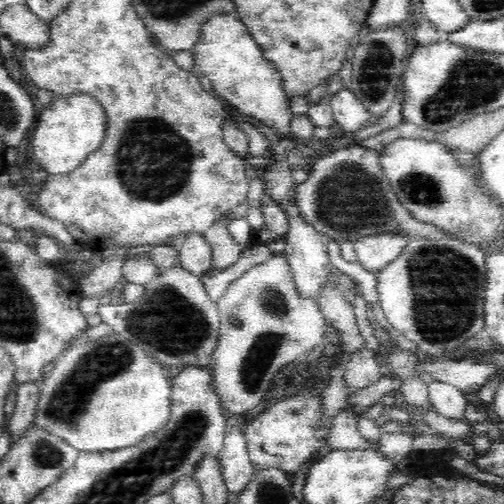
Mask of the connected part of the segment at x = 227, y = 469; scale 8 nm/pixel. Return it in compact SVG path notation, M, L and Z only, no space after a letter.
M231 419L225 433L224 449L220 454L224 481L228 485L230 495L238 495L243 492L255 471L242 430L242 419Z

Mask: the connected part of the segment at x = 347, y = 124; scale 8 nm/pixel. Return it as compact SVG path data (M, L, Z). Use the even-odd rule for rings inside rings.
M343 88L334 95L330 106L333 112L333 122L346 132L358 132L370 120L371 114L368 108L350 89Z

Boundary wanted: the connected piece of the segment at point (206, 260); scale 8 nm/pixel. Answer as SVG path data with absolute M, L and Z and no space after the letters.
M202 235L184 236L178 244L178 263L192 274L204 274L210 268L213 259L212 245Z

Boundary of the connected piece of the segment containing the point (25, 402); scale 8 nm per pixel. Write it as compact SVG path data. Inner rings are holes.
M30 382L24 386L18 386L16 394L16 408L12 413L12 418L7 421L8 438L12 444L13 440L24 438L26 431L34 423L35 412L39 397L38 382Z

